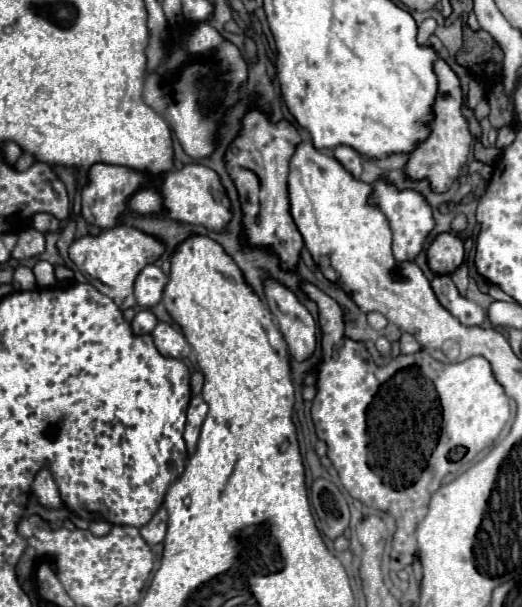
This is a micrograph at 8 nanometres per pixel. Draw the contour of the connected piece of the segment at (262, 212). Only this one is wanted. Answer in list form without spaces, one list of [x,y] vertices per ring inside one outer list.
[[[249,111],[243,117],[243,131],[225,153],[227,171],[237,185],[241,207],[245,213],[243,223],[247,243],[271,247],[281,257],[285,269],[295,269],[299,261],[299,251],[303,247],[301,233],[289,213],[289,193],[287,193],[289,161],[299,141],[301,137],[291,123],[287,121],[271,123],[267,113]]]

